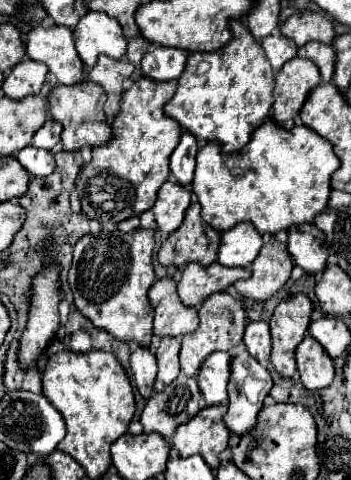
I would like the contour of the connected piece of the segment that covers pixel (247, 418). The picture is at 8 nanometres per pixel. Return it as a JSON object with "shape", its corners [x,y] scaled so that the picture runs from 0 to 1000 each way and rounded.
{"shape":[[[687,731],[664,744],[664,765],[658,765],[658,790],[652,790],[652,856],[647,865],[635,869],[647,894],[664,902],[664,906],[698,906],[698,902],[715,902],[732,885],[732,865],[749,848],[749,831],[755,823],[772,815],[772,781],[766,773],[738,760],[704,731]]]}

